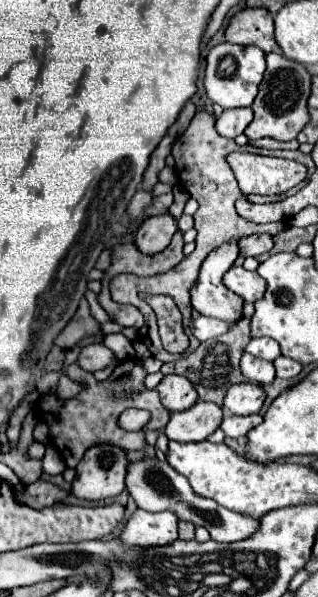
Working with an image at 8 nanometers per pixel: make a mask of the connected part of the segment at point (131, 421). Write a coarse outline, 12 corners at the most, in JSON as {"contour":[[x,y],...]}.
{"contour":[[129,408],[121,414],[119,424],[125,430],[143,430],[149,412]]}

